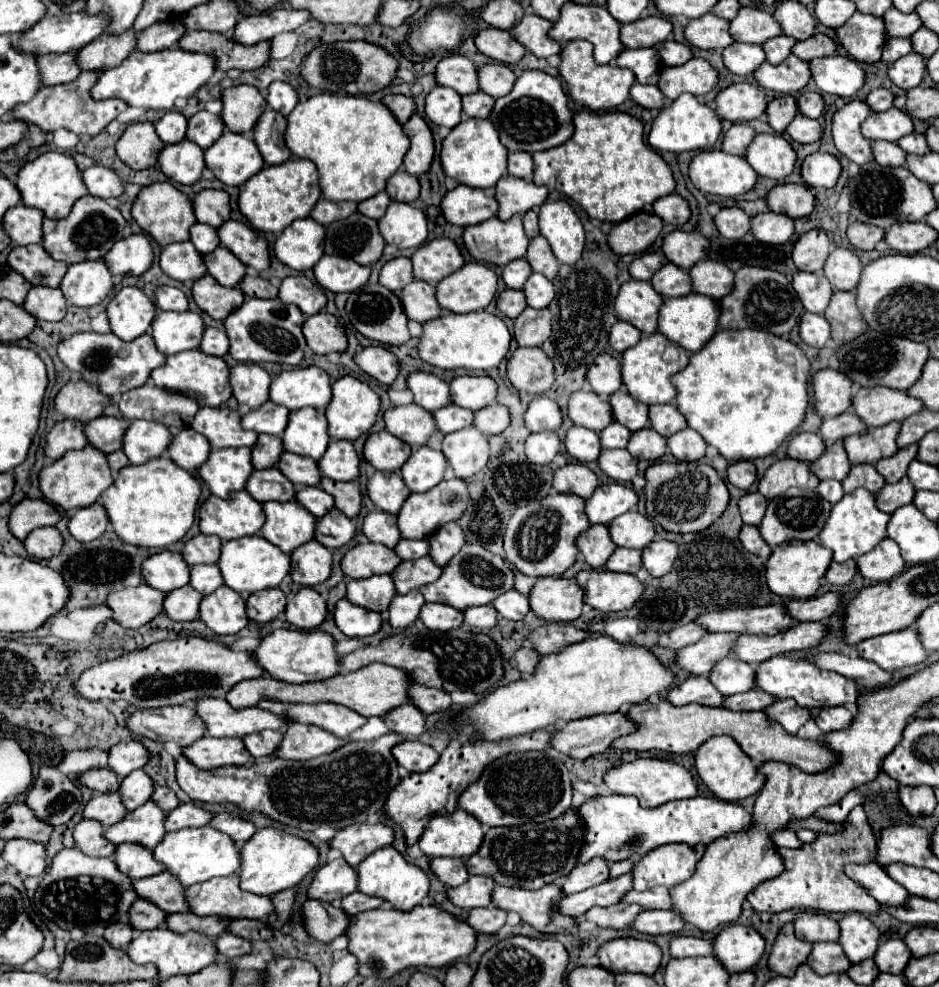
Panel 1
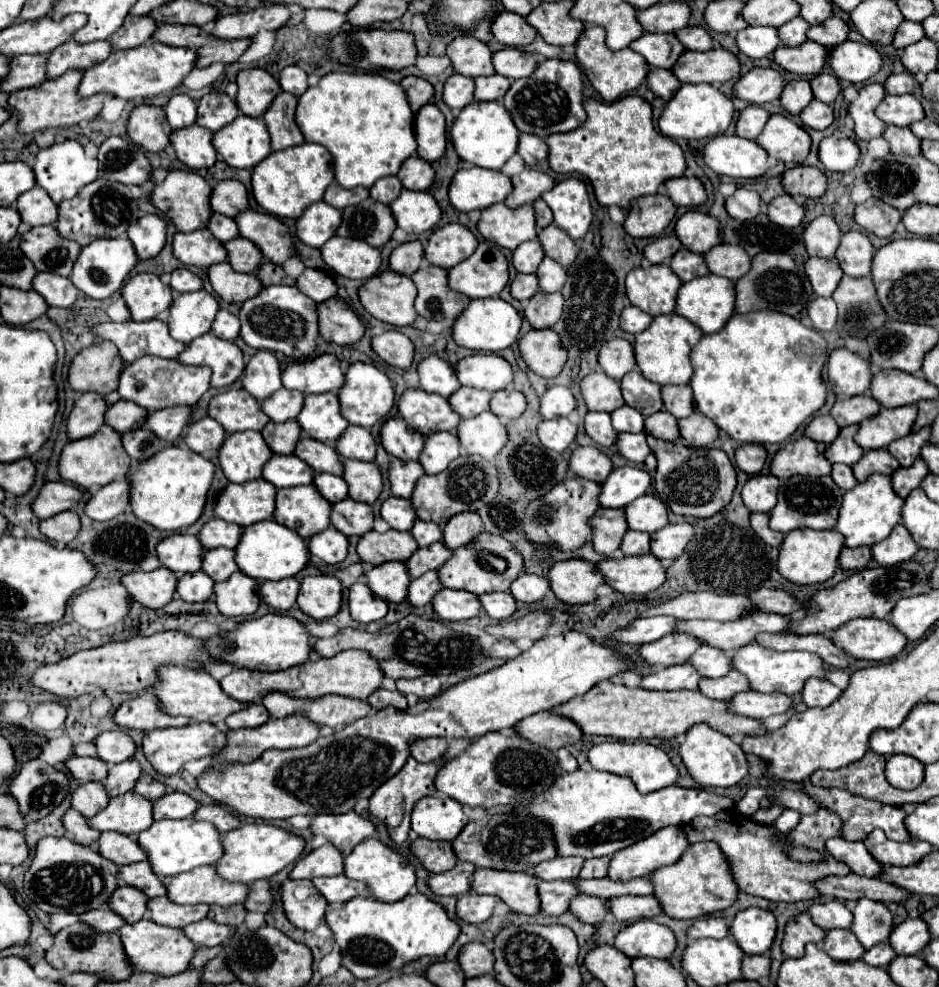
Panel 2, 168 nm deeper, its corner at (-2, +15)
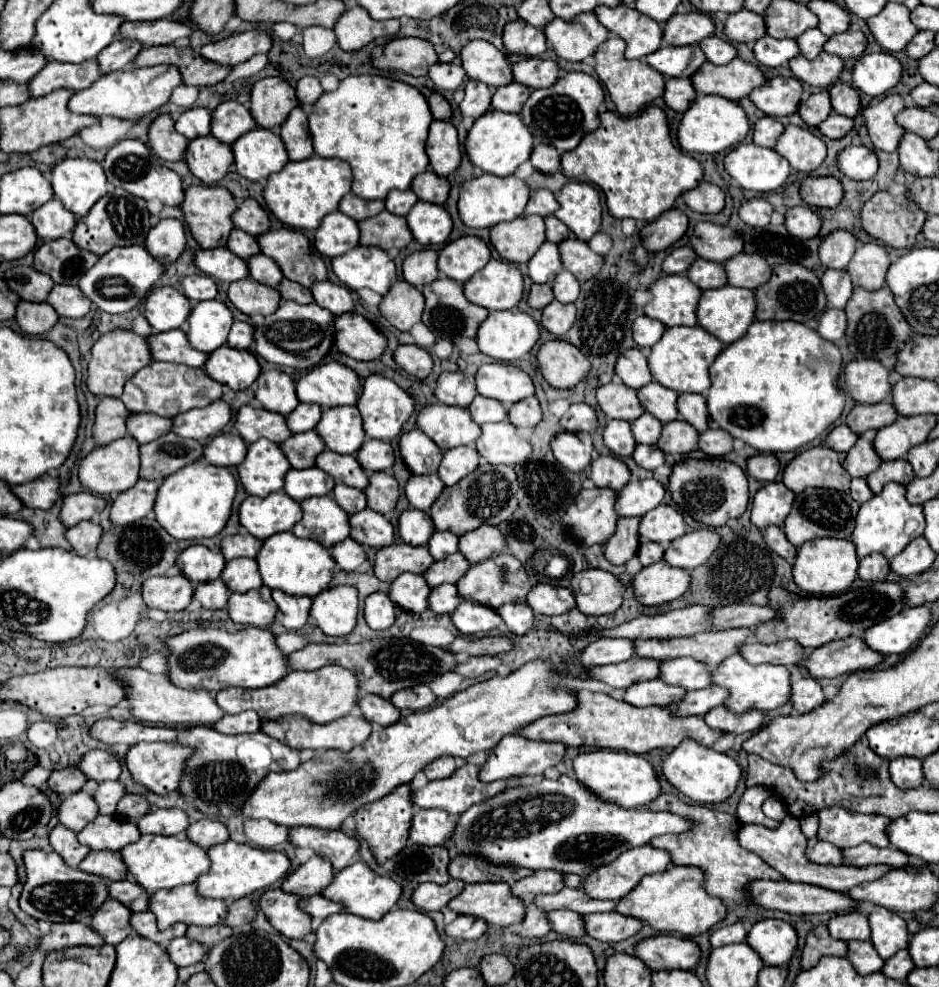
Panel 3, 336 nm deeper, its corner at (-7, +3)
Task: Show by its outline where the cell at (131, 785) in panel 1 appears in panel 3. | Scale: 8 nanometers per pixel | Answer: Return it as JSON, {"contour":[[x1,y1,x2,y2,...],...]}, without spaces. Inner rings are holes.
{"contour":[[103,781,97,785,93,799,99,805,101,815,113,815,119,799,125,795,125,787,119,781]]}

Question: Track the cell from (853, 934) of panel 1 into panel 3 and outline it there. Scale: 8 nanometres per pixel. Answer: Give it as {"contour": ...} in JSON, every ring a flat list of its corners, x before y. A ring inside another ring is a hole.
{"contour":[[875,907,869,915,869,923,871,923,871,941,881,957,889,959,897,951,909,947,907,923,895,911]]}

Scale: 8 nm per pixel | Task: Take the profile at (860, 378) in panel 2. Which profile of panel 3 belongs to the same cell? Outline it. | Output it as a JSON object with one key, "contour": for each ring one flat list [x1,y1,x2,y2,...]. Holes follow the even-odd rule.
{"contour":[[855,359,847,363,845,385,857,403,879,403,891,395,889,369,875,359]]}

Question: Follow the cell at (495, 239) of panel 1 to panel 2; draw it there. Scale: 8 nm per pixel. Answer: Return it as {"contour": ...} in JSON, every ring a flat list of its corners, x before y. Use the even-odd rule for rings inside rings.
{"contour":[[496,203,482,211,478,221,478,233,504,249,516,249,520,243,536,237,536,219,532,205,520,205,516,209]]}

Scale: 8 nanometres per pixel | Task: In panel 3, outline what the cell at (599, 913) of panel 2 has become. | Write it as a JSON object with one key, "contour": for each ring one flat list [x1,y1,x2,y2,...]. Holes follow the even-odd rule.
{"contour":[[559,909,559,911,549,911,547,913,551,931,565,935,565,937,583,937,585,935,585,925,579,913]]}

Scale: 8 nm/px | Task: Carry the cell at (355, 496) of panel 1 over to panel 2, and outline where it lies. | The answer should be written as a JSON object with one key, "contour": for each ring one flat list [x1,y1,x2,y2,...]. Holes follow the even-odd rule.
{"contour":[[340,459,344,473,342,479,348,483,348,497,362,503,374,503,382,491,382,475,376,463]]}

